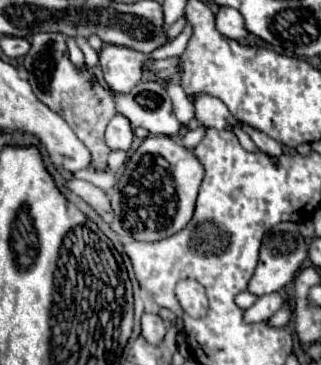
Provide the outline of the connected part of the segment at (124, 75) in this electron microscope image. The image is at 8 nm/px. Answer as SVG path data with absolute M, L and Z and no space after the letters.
M106 44L100 52L100 68L104 74L104 80L112 92L126 92L132 90L140 78L142 78L142 58L146 58L142 52Z

